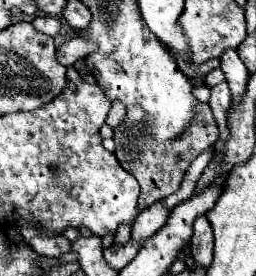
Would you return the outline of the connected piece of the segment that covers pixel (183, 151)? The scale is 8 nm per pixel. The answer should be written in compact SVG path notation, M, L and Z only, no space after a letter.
M196 102L194 110L196 110L196 118L192 120L192 124L180 134L180 138L174 138L170 142L156 142L154 140L152 124L146 118L146 112L142 110L140 104L128 106L124 122L118 128L114 128L114 136L112 136L116 142L114 154L120 162L120 166L138 180L140 190L142 190L140 198L138 198L140 212L148 204L174 194L180 188L180 182L182 182L188 166L196 160L196 156L200 152L204 152L206 148L210 148L218 140L218 126L216 126L210 106L204 102Z

